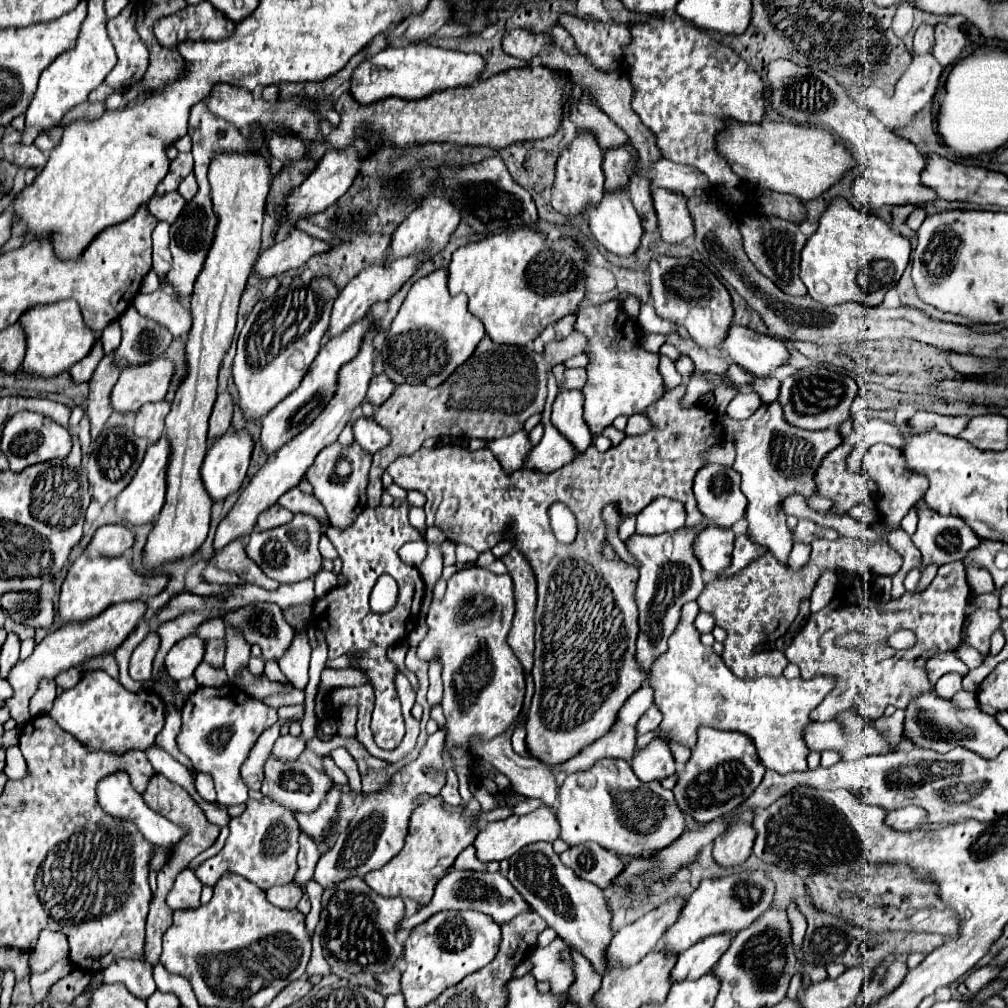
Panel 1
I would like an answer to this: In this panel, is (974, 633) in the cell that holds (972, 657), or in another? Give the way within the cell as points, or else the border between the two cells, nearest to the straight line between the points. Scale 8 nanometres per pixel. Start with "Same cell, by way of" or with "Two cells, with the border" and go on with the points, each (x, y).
Two cells, with the border (964, 641), (967, 642), (967, 644), (973, 646), (973, 648), (979, 650), (979, 652), (981, 652), (981, 654), (983, 654), (983, 656), (985, 657)

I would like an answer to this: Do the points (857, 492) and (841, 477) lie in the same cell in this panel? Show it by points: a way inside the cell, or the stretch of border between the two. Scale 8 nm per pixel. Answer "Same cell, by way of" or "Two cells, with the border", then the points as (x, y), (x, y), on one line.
Same cell, by way of (856, 492), (850, 484)

